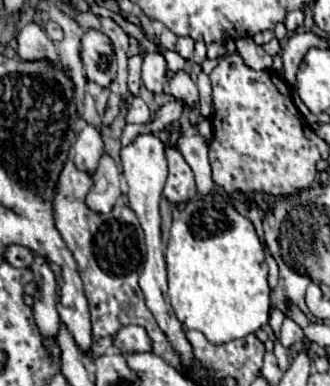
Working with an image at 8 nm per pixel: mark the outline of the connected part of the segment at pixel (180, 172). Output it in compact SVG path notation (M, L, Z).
M167 146L167 160L169 160L169 178L165 182L163 196L171 204L185 204L195 200L197 190L195 190L193 172L175 146Z

